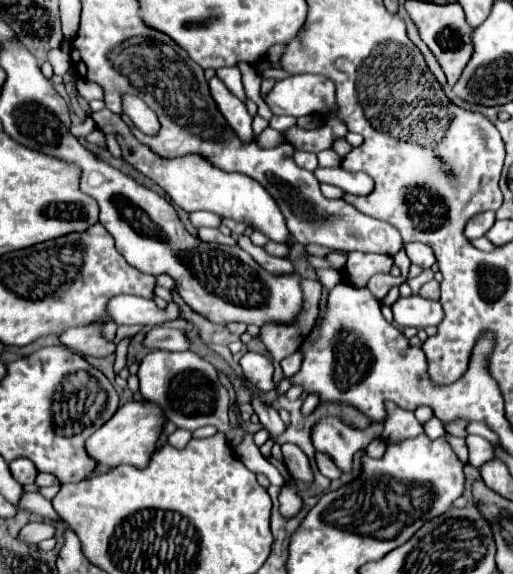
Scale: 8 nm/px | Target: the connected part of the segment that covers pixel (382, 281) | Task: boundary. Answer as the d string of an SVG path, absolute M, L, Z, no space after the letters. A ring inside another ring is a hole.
M376 275L374 279L370 279L370 283L368 283L368 287L372 289L372 293L378 297L378 299L382 299L386 293L388 293L388 289L392 287L392 285L398 285L400 281L396 279L396 277L388 277L388 275Z

